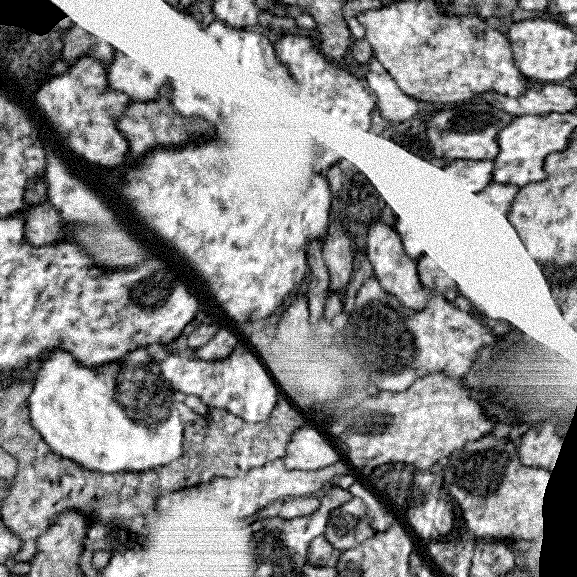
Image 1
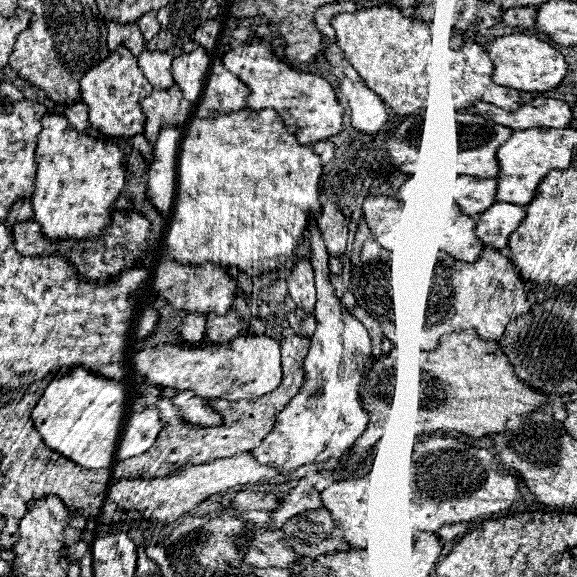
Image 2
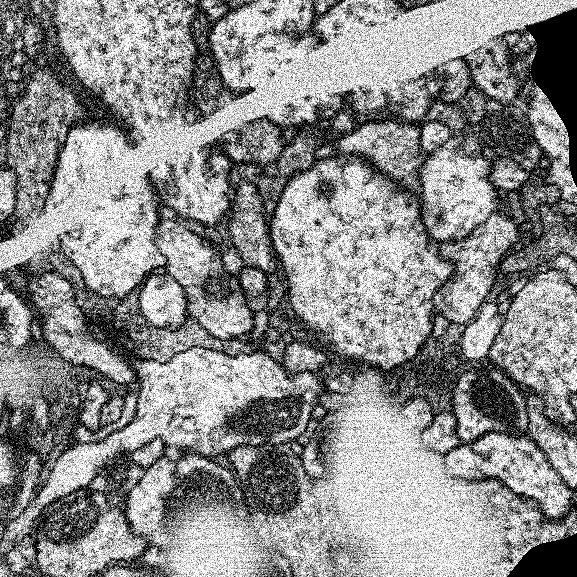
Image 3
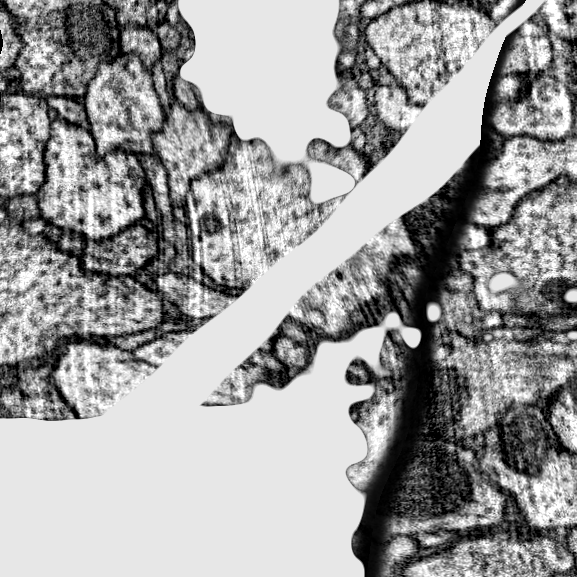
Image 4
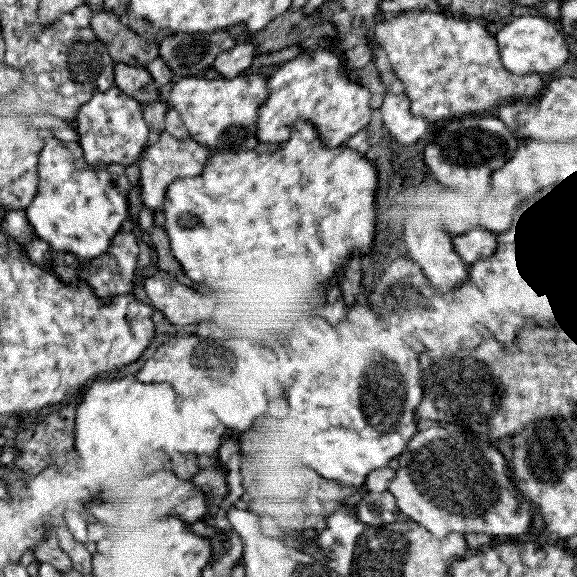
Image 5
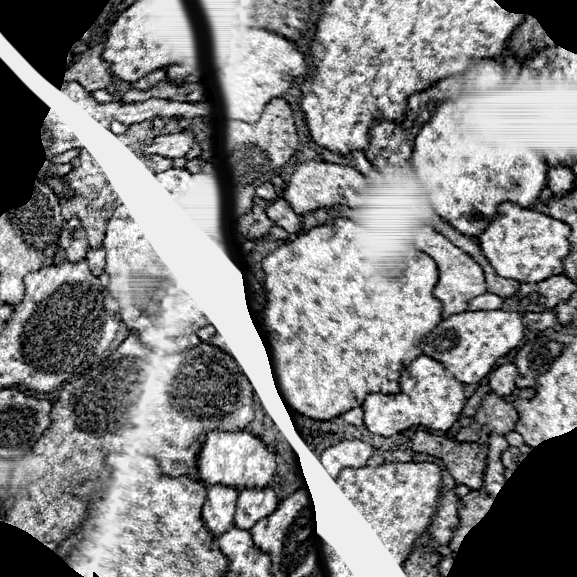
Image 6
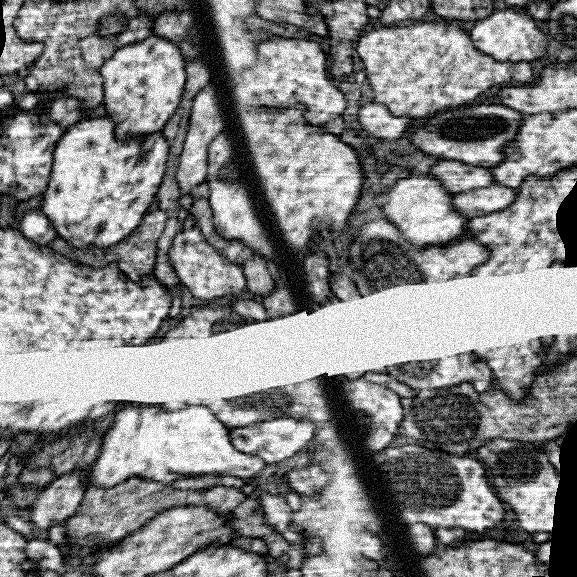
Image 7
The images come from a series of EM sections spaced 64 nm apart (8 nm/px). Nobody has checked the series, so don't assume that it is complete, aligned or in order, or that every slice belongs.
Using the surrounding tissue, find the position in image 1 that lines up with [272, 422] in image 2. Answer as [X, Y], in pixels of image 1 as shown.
[280, 434]

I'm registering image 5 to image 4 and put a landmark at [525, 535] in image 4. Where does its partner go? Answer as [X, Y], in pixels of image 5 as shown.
[541, 544]

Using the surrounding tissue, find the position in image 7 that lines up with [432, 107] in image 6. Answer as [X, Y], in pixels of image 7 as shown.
[84, 249]

